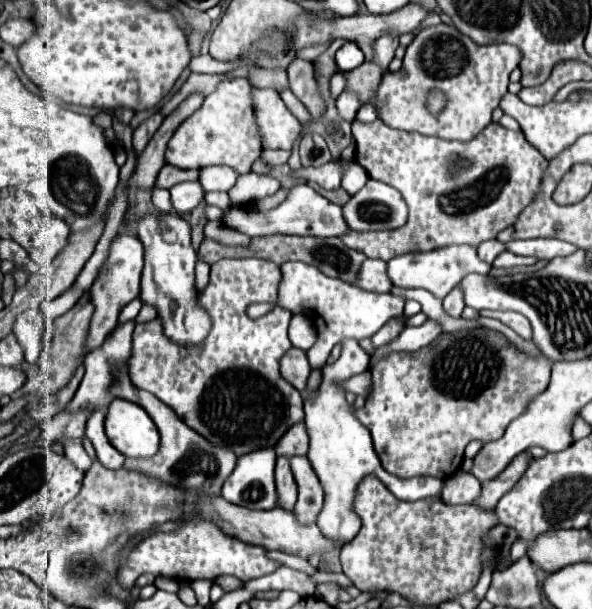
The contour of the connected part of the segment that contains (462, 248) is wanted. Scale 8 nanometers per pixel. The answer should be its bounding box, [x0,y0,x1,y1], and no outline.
[388,244,492,300]

